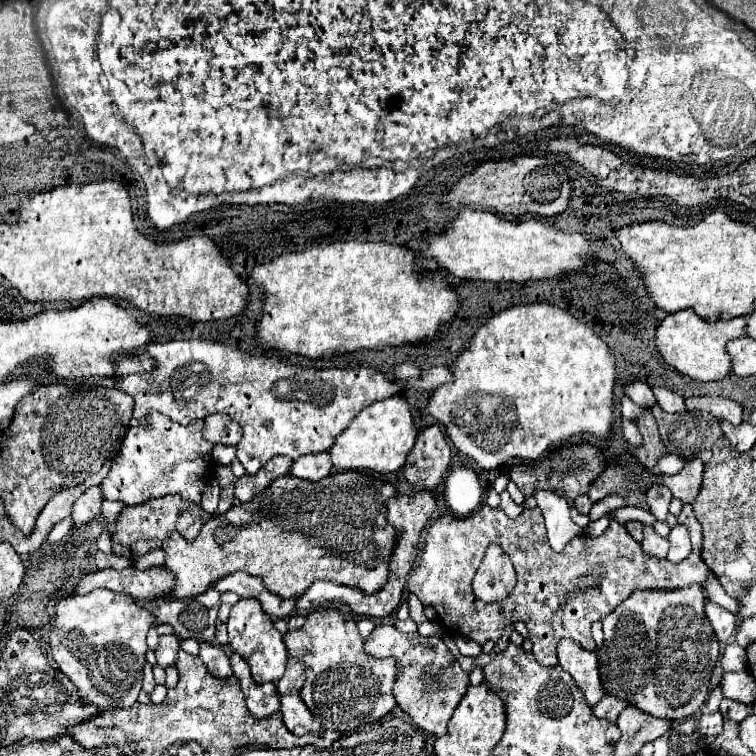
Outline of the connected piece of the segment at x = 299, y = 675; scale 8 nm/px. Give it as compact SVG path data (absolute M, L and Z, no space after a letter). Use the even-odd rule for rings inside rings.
M288 657L286 671L276 685L280 695L280 711L286 727L294 735L306 735L310 731L322 731L322 725L312 717L308 707L300 697L300 687L304 685L304 665L300 659Z

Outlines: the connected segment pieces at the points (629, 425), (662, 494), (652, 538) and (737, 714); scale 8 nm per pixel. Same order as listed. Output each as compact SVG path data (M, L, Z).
M622 418L621 431L626 442L638 447L642 445L642 436L638 431L636 424L628 419Z
M654 485L654 487L648 489L648 493L646 493L646 501L648 501L650 513L656 517L656 521L666 521L668 505L670 505L670 501L672 501L672 495L668 493L668 489L664 489L662 485Z
M650 525L644 527L644 539L642 539L642 551L648 555L648 557L656 557L656 559L666 559L668 555L668 539L660 537Z
M727 698L722 699L720 711L724 719L736 721L737 723L740 723L753 713L752 706L747 706Z

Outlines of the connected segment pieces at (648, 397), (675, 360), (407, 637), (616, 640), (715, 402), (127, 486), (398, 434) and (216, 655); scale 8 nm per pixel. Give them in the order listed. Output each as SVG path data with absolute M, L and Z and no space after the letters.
M630 383L630 385L624 387L624 391L626 391L626 395L628 395L636 405L640 405L640 407L650 409L650 407L656 405L656 397L654 397L652 389L650 389L646 383Z
M684 309L678 313L670 313L656 331L656 345L666 359L668 365L676 367L682 375L688 375L696 381L720 381L732 371L732 357L726 351L726 343L746 335L746 319L716 319L704 321L692 313L692 309Z
M378 625L364 643L372 657L396 659L396 701L412 717L412 721L432 737L446 735L446 725L468 689L468 673L462 671L456 657L440 637L422 637L418 633L402 633L394 625Z
M696 585L676 591L636 591L604 617L604 645L596 655L606 693L638 705L654 717L672 721L694 715L694 689L708 689L712 669L720 657L719 641L704 612L705 600L704 590Z
M690 397L686 399L686 409L688 411L708 411L720 421L730 421L732 425L740 425L744 421L742 405L732 399L724 399L724 397Z
M156 411L150 413L146 425L132 425L124 437L122 449L120 449L114 465L110 467L106 479L100 485L102 499L120 501L124 505L140 505L140 503L146 503L148 499L154 499L154 497L180 495L182 499L200 505L202 491L208 483L208 475L212 475L212 469L214 469L214 463L212 463L214 443L210 443L202 431L204 431L204 421L200 421L200 419L184 427L184 425L180 425L180 423L176 423Z
M402 395L374 401L364 407L352 423L336 437L330 455L336 469L372 469L380 473L392 473L406 465L406 457L414 447L418 427L414 425L410 405Z
M204 643L200 645L200 659L204 661L204 665L208 667L210 675L216 677L216 679L226 679L232 675L232 669L230 669L230 661L228 661L228 655L216 647L216 645L210 645L210 643Z

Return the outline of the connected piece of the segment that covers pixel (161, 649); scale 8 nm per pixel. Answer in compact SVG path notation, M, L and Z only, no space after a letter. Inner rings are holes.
M164 635L160 637L160 645L156 649L156 661L160 667L168 669L176 665L176 657L178 657L178 649L180 649L180 639L176 635Z

